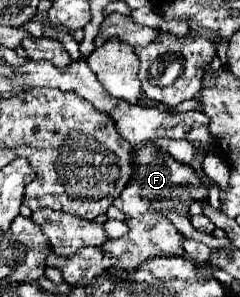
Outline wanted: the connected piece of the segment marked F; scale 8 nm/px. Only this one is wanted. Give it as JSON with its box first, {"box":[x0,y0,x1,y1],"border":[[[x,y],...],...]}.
{"box":[103,146,207,270],"border":[[[147,146],[139,152],[135,152],[133,156],[133,166],[135,166],[135,174],[129,182],[129,186],[123,190],[123,194],[113,202],[119,210],[123,210],[129,216],[129,234],[117,240],[109,240],[105,242],[103,250],[109,252],[111,256],[115,256],[119,260],[119,264],[115,270],[133,270],[137,268],[139,262],[149,260],[153,256],[183,256],[183,240],[185,236],[163,216],[159,214],[159,210],[177,210],[181,214],[187,216],[189,206],[193,204],[193,200],[197,198],[205,198],[207,196],[207,188],[199,182],[197,172],[187,166],[177,162],[175,158],[163,154],[159,148],[155,146]]]}

